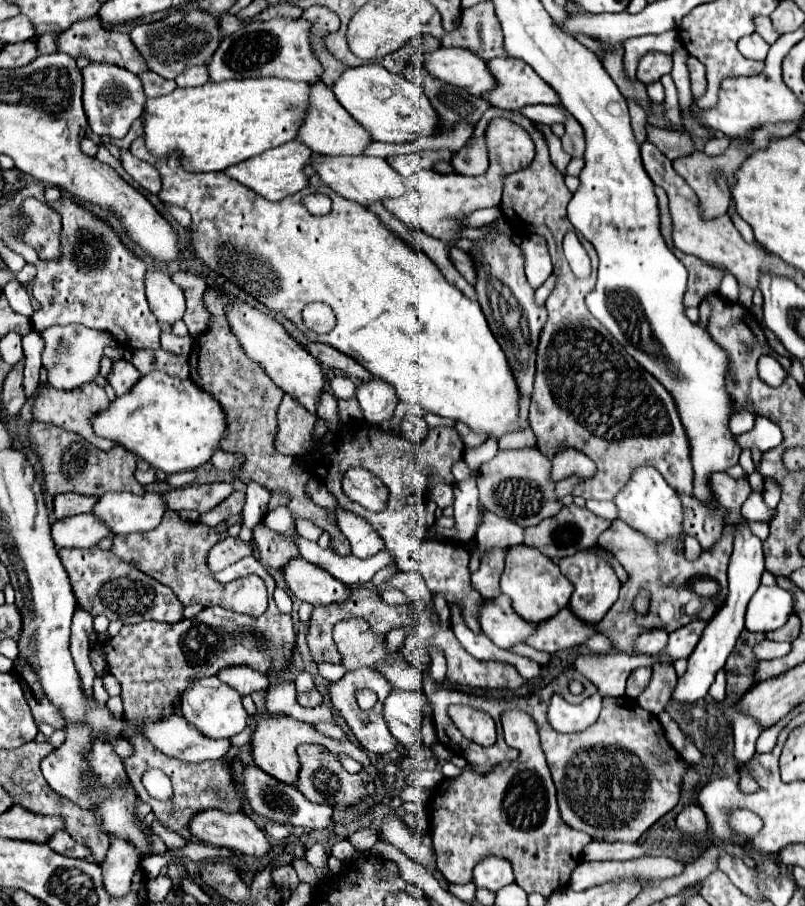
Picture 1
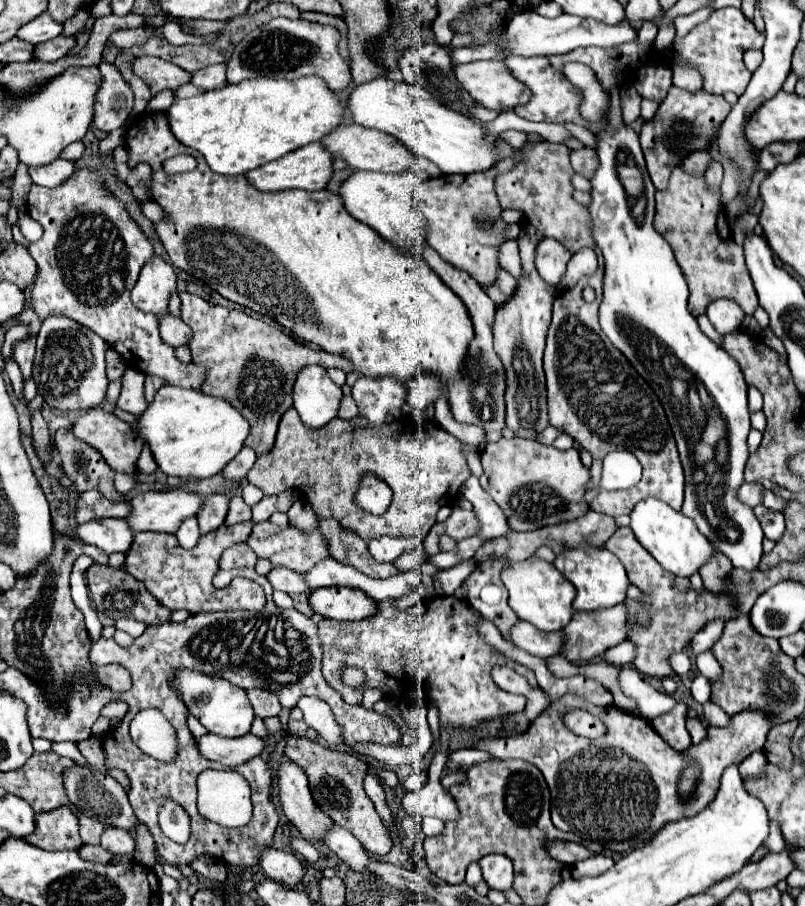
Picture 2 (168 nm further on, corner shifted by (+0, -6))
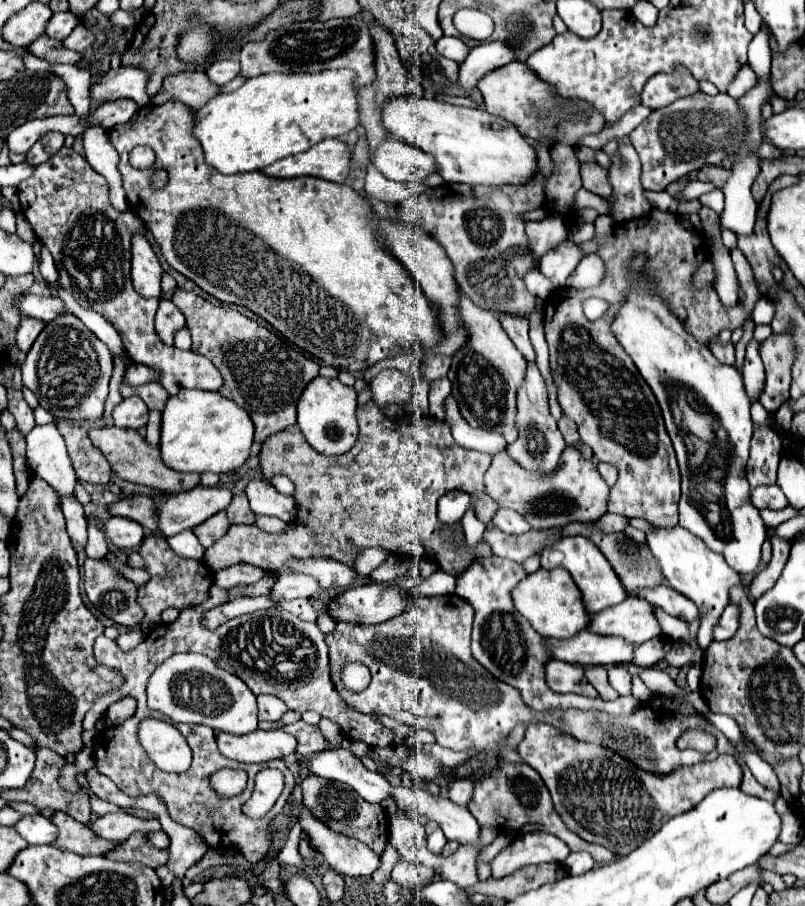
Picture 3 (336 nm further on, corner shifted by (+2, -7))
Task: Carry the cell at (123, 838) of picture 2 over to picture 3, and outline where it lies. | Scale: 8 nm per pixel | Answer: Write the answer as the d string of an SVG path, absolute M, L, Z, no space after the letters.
M109 813L109 815L103 815L103 817L97 817L91 825L93 833L101 839L109 839L113 843L123 843L129 839L131 833L135 831L159 831L161 829L161 823L157 819L139 819L139 817L133 817L129 813Z

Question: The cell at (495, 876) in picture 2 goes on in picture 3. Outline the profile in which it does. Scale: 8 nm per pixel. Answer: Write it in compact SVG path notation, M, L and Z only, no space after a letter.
M535 831L523 837L517 837L511 845L507 845L493 861L491 871L495 879L511 875L515 869L523 865L537 865L537 863L563 863L569 855L569 847L565 841L551 833Z

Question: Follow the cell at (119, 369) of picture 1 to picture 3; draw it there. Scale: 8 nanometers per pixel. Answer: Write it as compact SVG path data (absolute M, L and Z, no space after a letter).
M133 395L123 399L115 409L113 409L113 423L117 427L127 427L127 429L139 429L143 425L147 425L147 417L149 417L149 409L143 403L141 397Z

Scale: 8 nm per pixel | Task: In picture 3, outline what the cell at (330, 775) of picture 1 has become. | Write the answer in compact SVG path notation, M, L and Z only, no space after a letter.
M307 775L301 781L301 789L303 789L303 803L311 809L313 815L317 815L317 819L325 819L323 823L327 827L331 827L337 833L345 833L349 837L359 839L365 845L371 845L371 849L381 855L387 843L387 815L381 809L381 805L373 805L367 803L355 789L349 789L349 785L345 783L337 783L337 781L329 781L323 777L315 777L315 775Z

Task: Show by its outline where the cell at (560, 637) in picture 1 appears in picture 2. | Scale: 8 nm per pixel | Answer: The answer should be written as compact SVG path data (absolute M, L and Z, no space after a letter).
M617 604L615 608L605 608L599 612L575 612L563 634L567 636L563 656L567 656L571 662L589 662L591 658L601 656L607 648L627 640L627 606Z

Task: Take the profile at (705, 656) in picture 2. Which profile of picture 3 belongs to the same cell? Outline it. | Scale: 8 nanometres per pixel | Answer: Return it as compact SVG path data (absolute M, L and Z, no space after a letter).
M653 525L651 531L647 531L647 545L649 545L653 557L659 561L659 567L661 567L665 579L669 581L669 585L673 589L677 589L679 593L683 593L685 597L689 597L691 601L695 601L697 607L703 611L697 641L699 641L701 651L707 651L709 641L713 637L711 635L713 625L717 623L721 611L729 603L729 587L741 583L739 573L733 571L719 553L713 553L697 535L689 533L687 529L683 529L679 525L669 527L669 529Z

